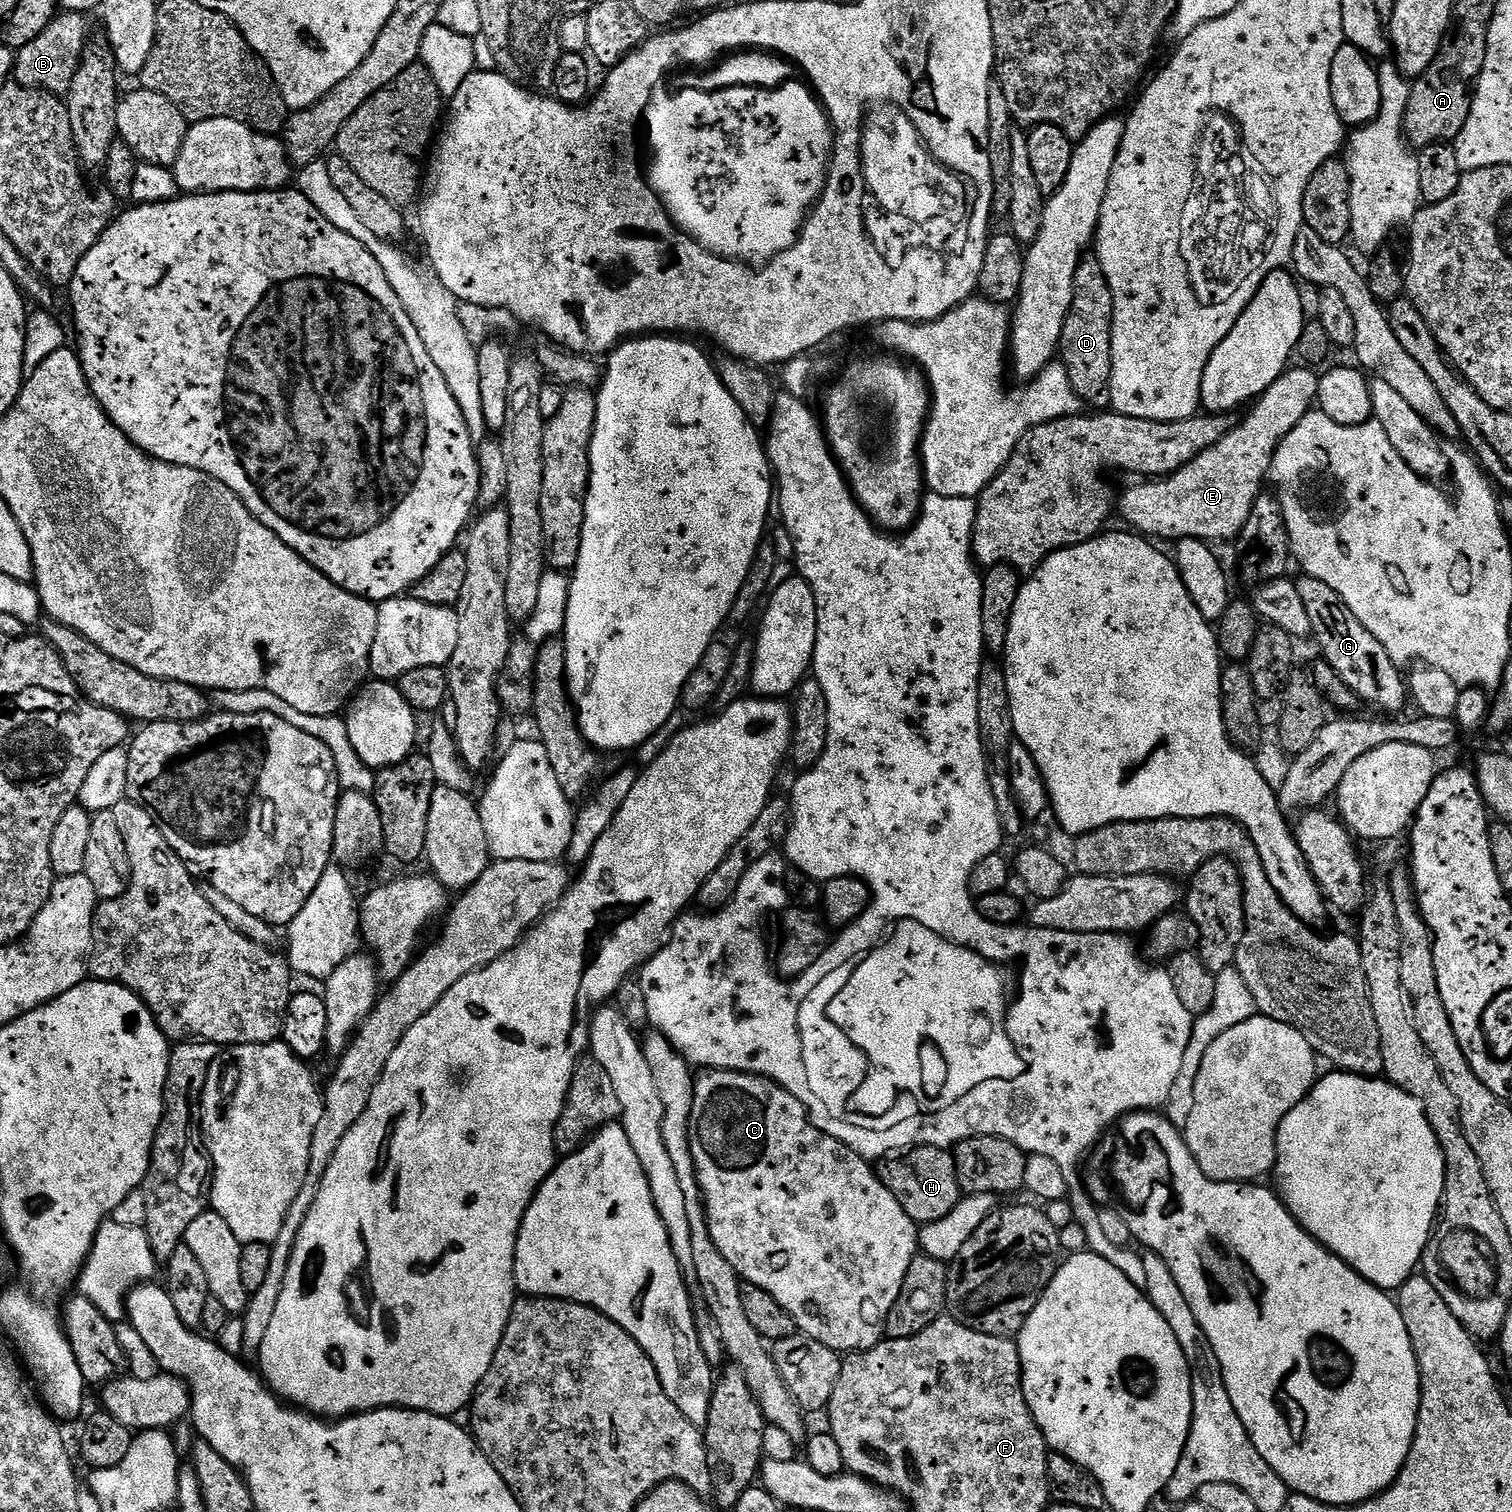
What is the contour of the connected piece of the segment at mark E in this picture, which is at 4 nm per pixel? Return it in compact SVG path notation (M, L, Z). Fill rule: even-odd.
M1292 366L1282 373L1280 377L1267 390L1264 391L1263 396L1255 401L1252 413L1249 414L1245 420L1244 425L1233 427L1232 431L1228 432L1226 438L1222 442L1218 442L1214 446L1207 448L1198 458L1191 460L1186 466L1172 473L1172 475L1165 478L1148 478L1143 482L1144 484L1132 484L1124 493L1119 493L1118 496L1118 512L1124 515L1124 520L1129 529L1135 530L1137 533L1143 534L1148 538L1155 538L1160 540L1172 540L1171 542L1179 542L1182 540L1202 540L1205 542L1213 542L1212 540L1232 540L1241 535L1246 526L1246 522L1250 518L1250 512L1254 510L1256 499L1265 491L1264 484L1268 480L1268 471L1272 469L1273 453L1283 441L1291 434L1291 431L1299 427L1300 424L1307 421L1310 413L1313 411L1314 405L1317 403L1320 394L1320 376L1317 375L1313 369L1307 366Z

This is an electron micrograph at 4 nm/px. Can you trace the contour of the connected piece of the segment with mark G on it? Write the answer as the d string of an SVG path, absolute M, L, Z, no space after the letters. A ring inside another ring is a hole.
M1304 574L1301 580L1295 581L1298 594L1302 594L1302 602L1306 602L1306 614L1310 614L1310 626L1314 640L1320 643L1323 663L1329 664L1342 678L1357 698L1357 701L1369 704L1380 712L1400 712L1404 703L1409 703L1410 688L1403 676L1401 665L1395 664L1386 654L1386 646L1354 618L1350 606L1342 602L1342 598L1326 582L1318 582L1318 578Z

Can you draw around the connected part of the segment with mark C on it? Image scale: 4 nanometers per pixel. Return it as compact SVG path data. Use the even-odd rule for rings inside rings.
M708 1070L700 1075L695 1077L696 1089L694 1090L694 1106L692 1107L692 1153L694 1154L696 1177L700 1182L700 1192L704 1195L704 1210L708 1214L708 1229L710 1230L711 1237L714 1238L714 1244L718 1246L718 1250L722 1250L722 1256L726 1258L726 1262L730 1262L730 1266L734 1266L734 1270L740 1275L741 1281L766 1290L766 1294L770 1294L774 1298L774 1302L778 1302L778 1306L782 1306L782 1310L786 1310L786 1314L790 1314L796 1319L797 1329L807 1339L822 1342L822 1346L830 1346L841 1354L869 1352L871 1348L875 1348L877 1344L885 1339L888 1315L894 1310L894 1306L904 1289L904 1283L906 1282L906 1276L912 1261L918 1255L918 1226L908 1217L906 1210L902 1210L898 1198L894 1198L894 1194L890 1194L890 1190L880 1180L877 1169L865 1157L860 1156L854 1150L850 1150L842 1141L836 1140L830 1134L826 1134L814 1127L812 1120L808 1116L808 1108L802 1106L802 1102L798 1102L798 1098L794 1098L794 1094L790 1094L782 1086L775 1084L773 1080L766 1080L763 1076L752 1076L748 1072Z

